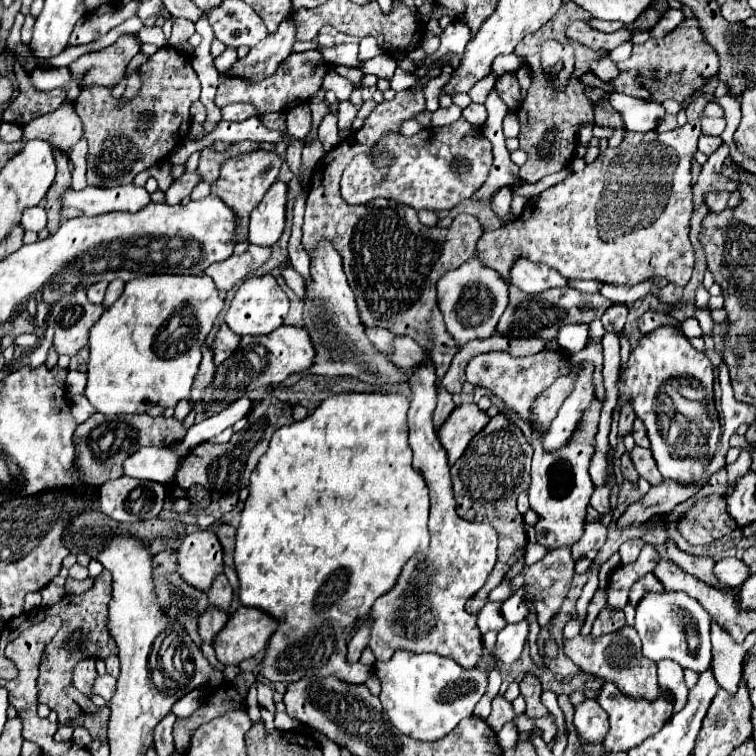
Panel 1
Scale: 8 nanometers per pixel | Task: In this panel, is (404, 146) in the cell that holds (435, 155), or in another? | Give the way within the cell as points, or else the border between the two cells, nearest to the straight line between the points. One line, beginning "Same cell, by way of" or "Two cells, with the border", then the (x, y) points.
Same cell, by way of (420, 142)

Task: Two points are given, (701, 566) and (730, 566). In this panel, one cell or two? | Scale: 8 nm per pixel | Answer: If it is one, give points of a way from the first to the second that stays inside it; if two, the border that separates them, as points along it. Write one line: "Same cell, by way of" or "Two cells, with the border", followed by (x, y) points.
Two cells, with the border (716, 562), (715, 566), (713, 567), (714, 576), (715, 579), (719, 582), (719, 585), (722, 585), (723, 587)

